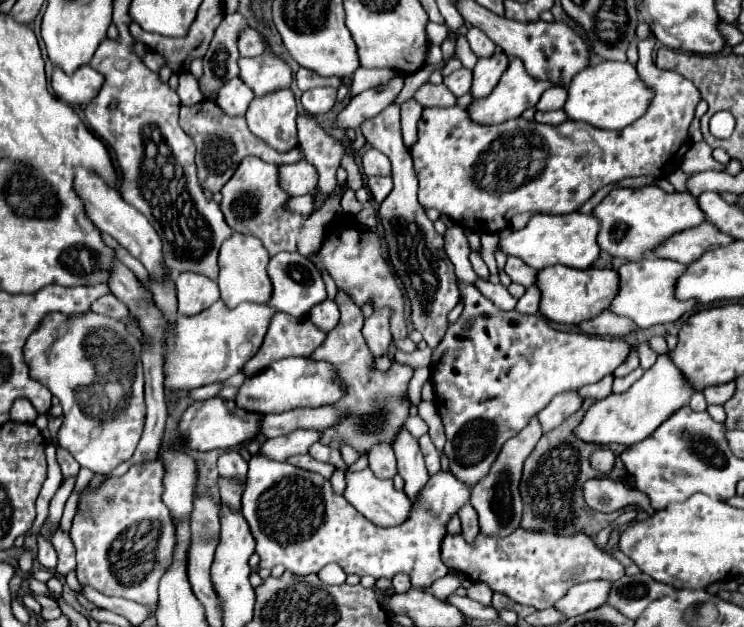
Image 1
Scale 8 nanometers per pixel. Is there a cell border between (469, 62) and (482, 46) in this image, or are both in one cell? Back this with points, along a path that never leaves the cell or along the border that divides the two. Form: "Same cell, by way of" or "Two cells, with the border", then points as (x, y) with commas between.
Two cells, with the border (465, 36), (466, 40), (468, 40), (468, 43), (470, 43), (470, 49), (472, 49), (472, 51), (476, 54), (476, 57), (479, 58)

